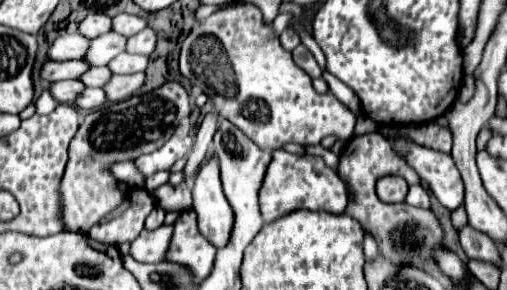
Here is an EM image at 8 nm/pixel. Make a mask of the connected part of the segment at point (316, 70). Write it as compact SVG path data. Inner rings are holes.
M299 44L295 50L293 50L293 60L295 60L295 64L299 66L299 68L303 68L311 78L321 78L321 68L319 68L319 64L315 62L315 58L313 58L313 54L303 46L303 44Z

